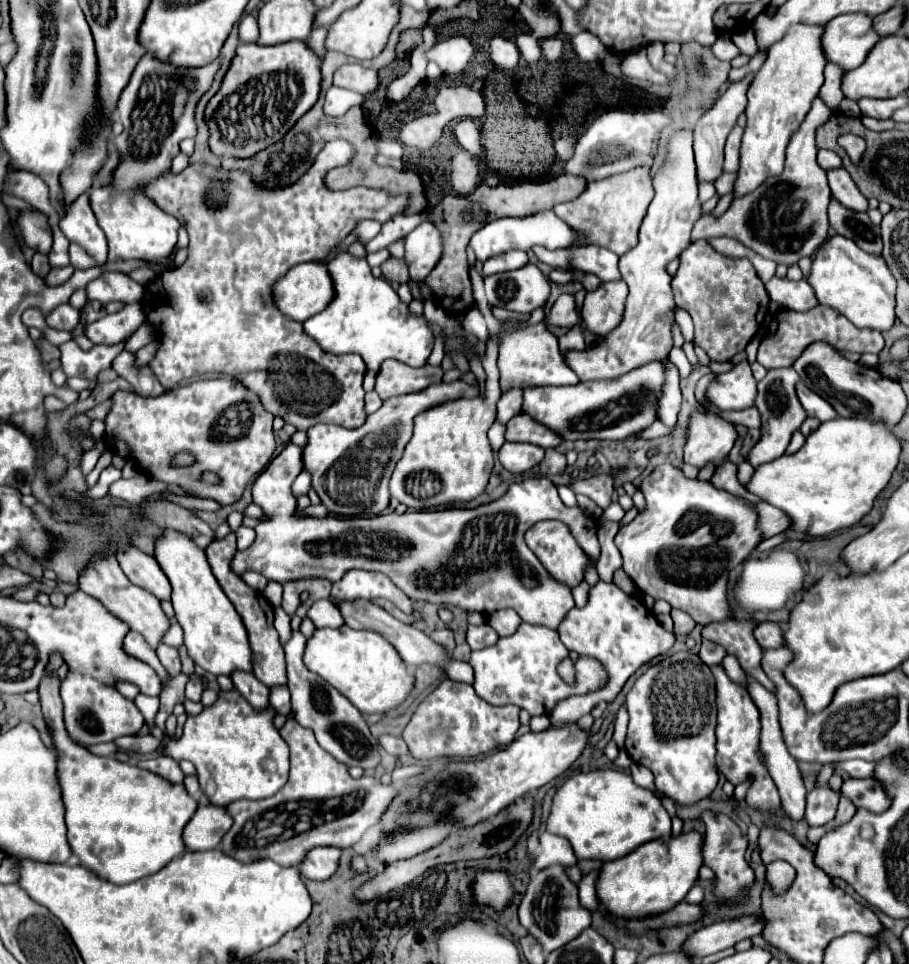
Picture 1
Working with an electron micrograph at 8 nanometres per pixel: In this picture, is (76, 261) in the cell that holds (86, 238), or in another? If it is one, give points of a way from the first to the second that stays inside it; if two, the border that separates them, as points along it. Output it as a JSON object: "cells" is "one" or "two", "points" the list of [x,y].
{"cells":"two","points":[[71,243],[79,244],[95,262],[102,265]]}

